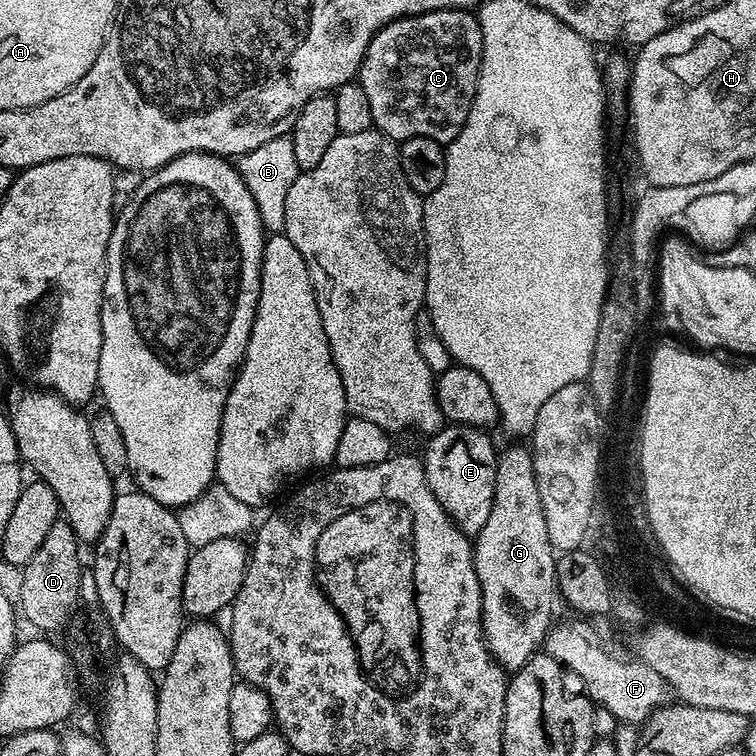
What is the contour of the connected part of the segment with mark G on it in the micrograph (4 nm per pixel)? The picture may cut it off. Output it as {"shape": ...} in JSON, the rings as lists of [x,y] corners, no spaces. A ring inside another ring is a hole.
{"shape":[[[512,442],[508,449],[496,457],[494,480],[494,506],[486,526],[474,537],[472,557],[482,590],[482,614],[484,615],[484,641],[492,656],[505,670],[522,667],[530,657],[541,651],[553,627],[552,603],[558,600],[556,586],[556,561],[550,534],[546,534],[546,514],[542,510],[542,497],[538,494],[538,478],[534,474],[534,458],[531,447]]]}

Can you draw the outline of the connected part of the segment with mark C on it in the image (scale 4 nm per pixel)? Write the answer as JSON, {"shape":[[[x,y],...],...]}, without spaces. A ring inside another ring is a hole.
{"shape":[[[443,8],[417,16],[392,20],[372,36],[370,46],[360,63],[358,82],[366,90],[375,131],[397,142],[410,138],[434,138],[447,145],[462,130],[476,97],[484,39],[480,21],[471,11]]]}

